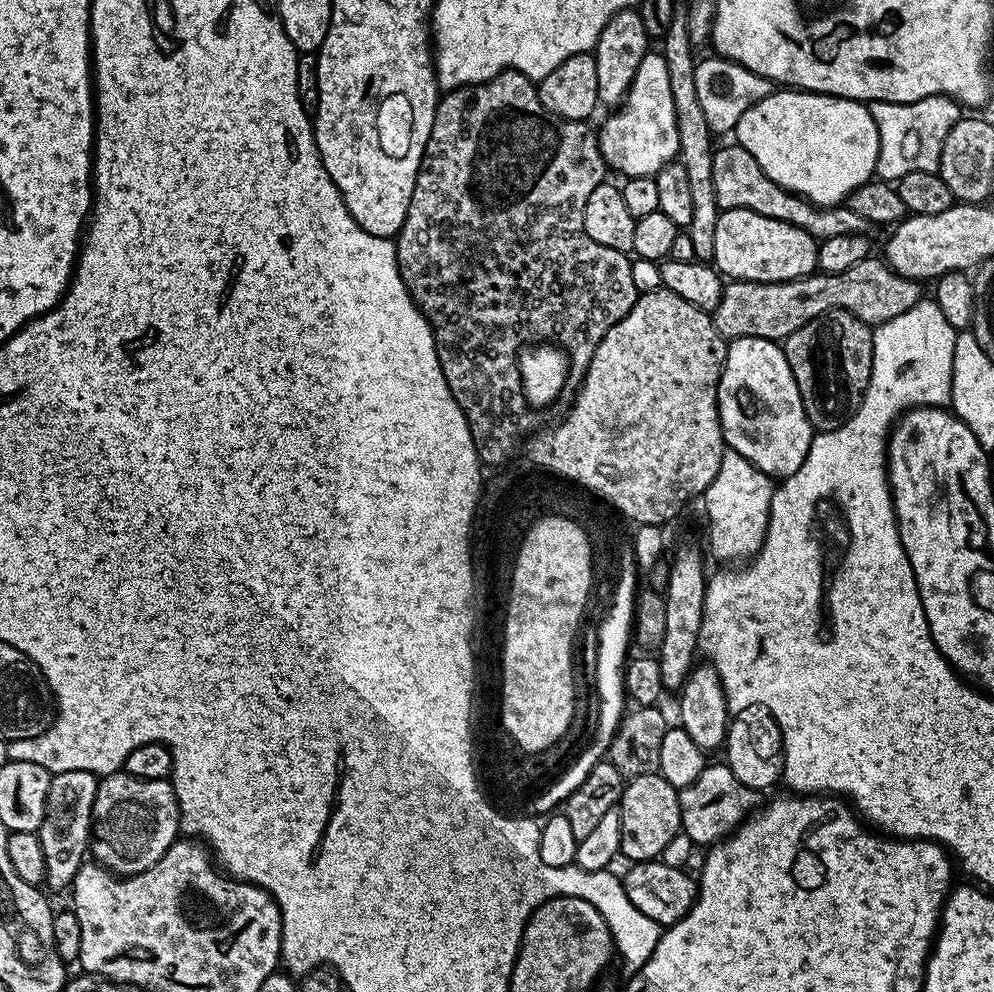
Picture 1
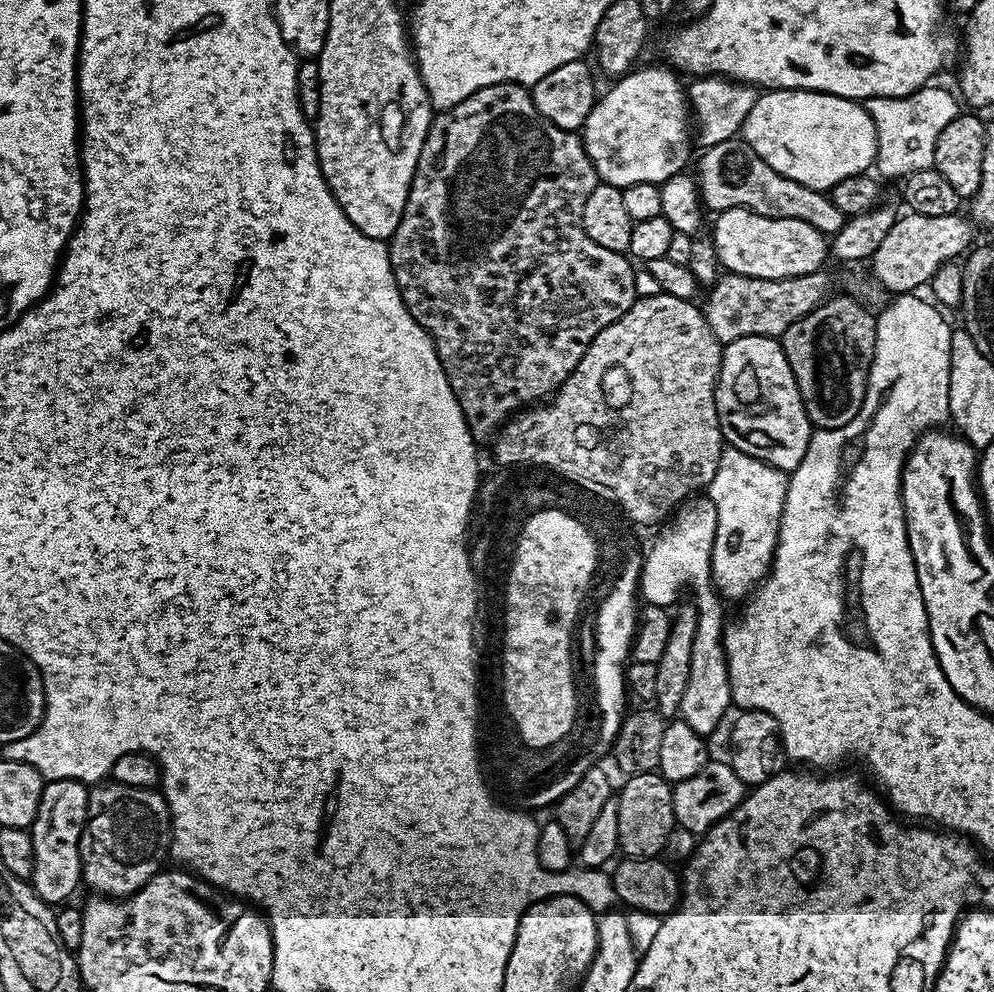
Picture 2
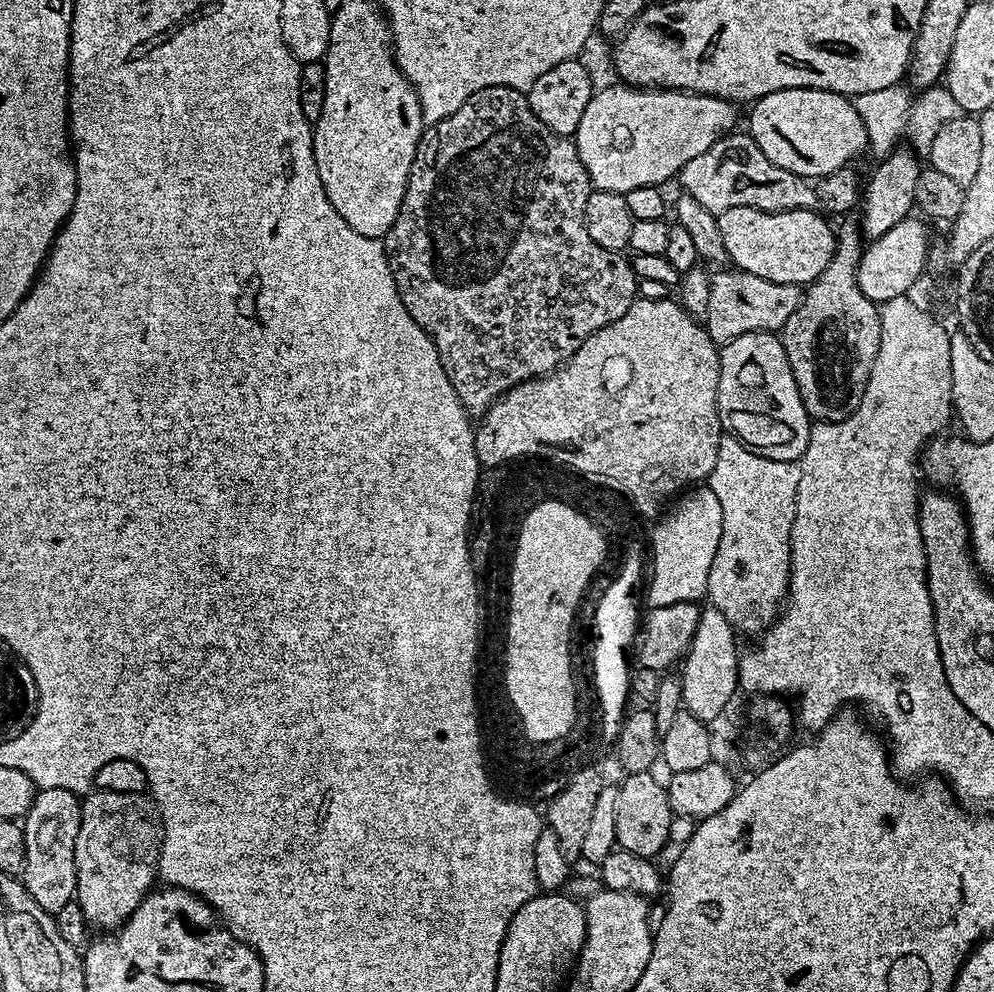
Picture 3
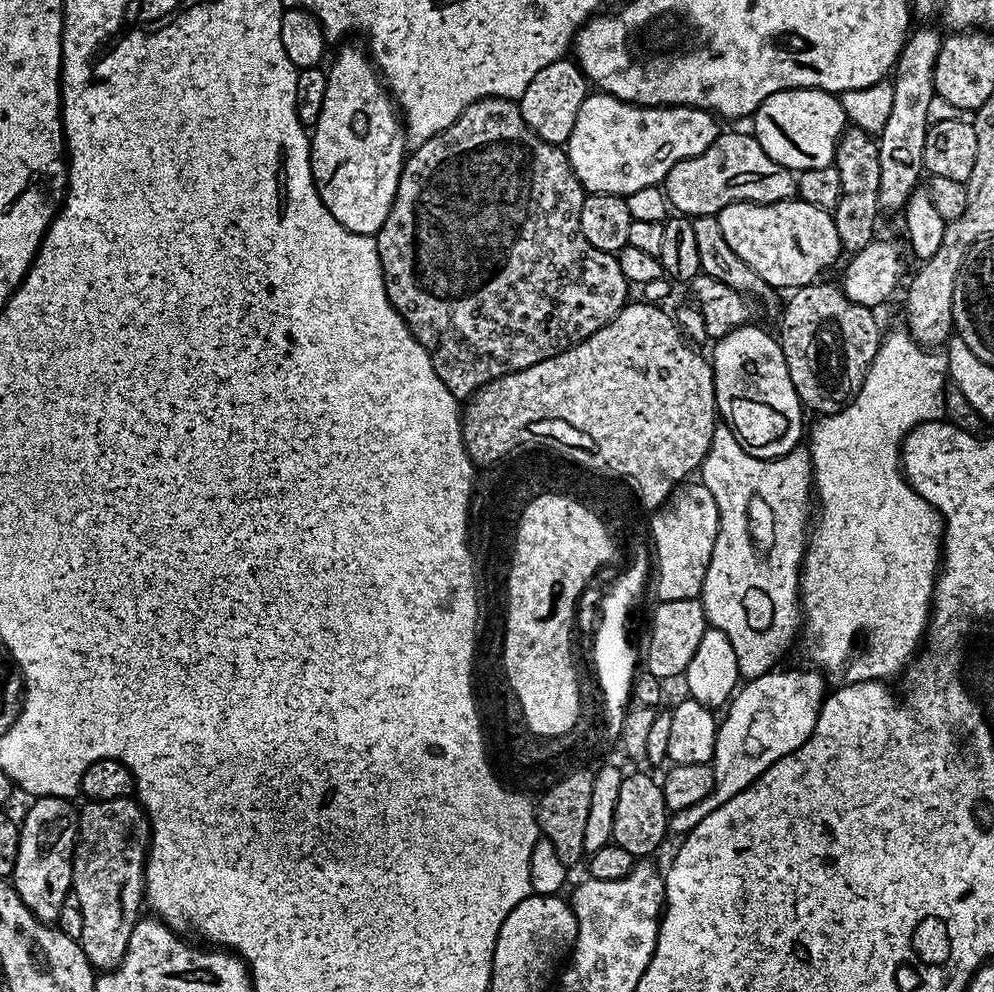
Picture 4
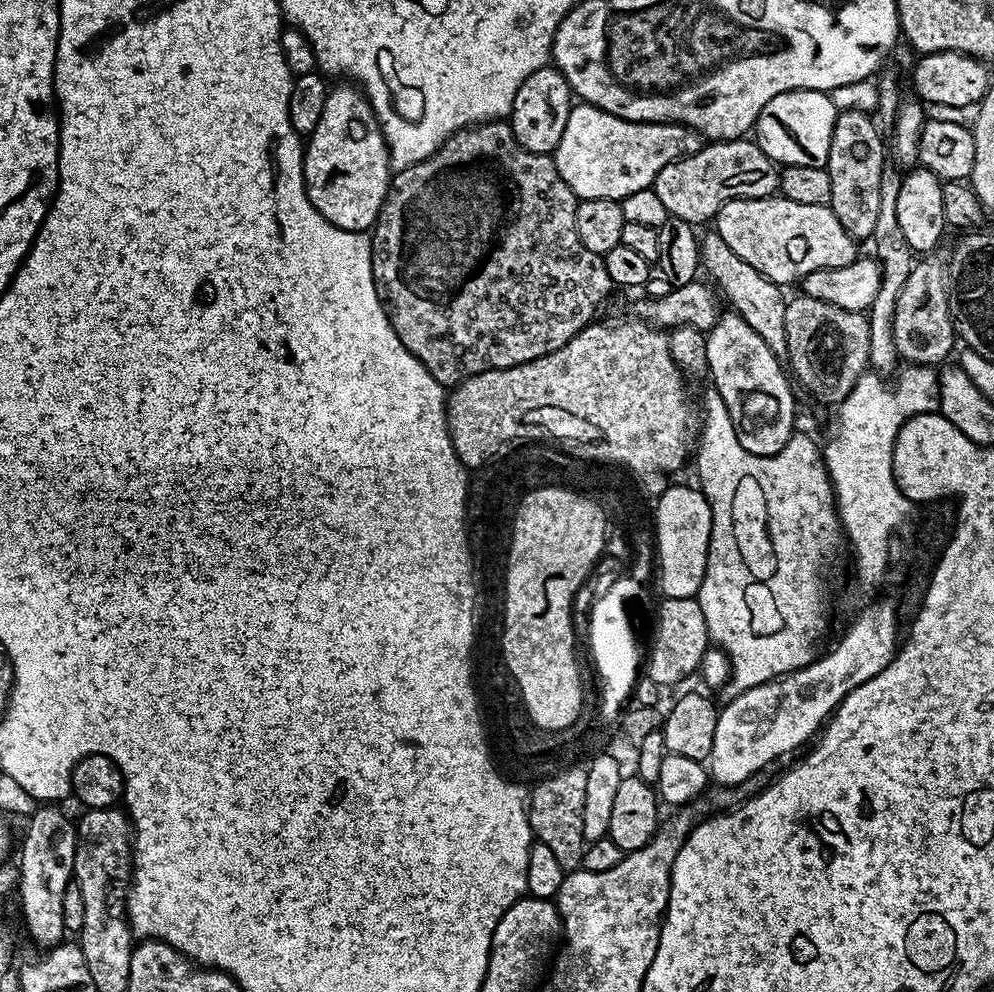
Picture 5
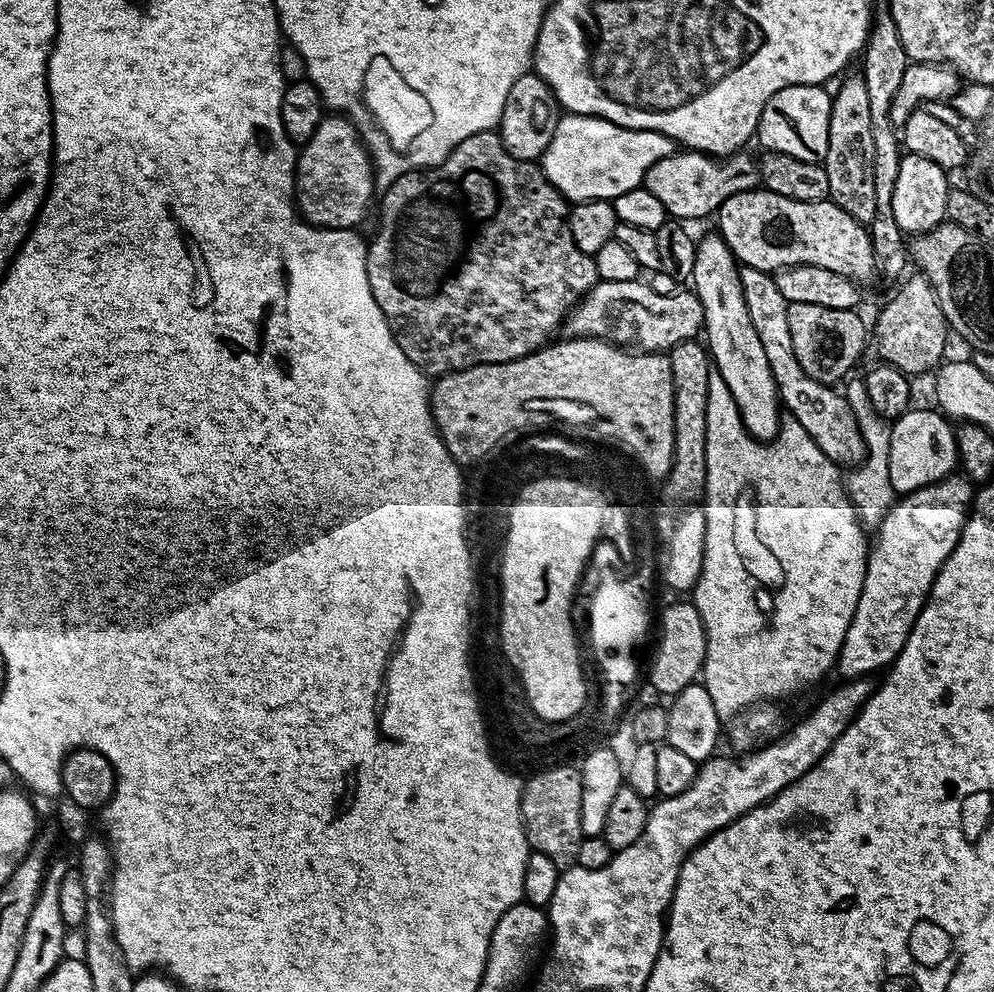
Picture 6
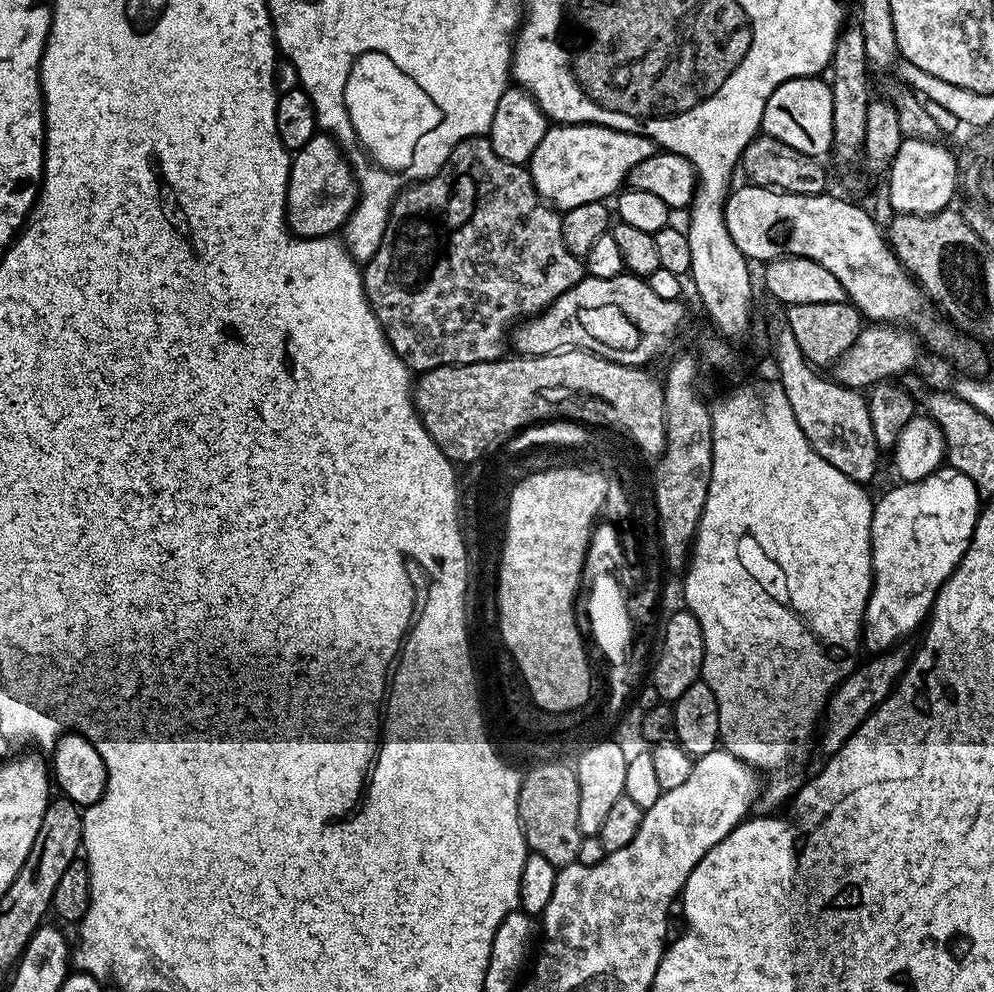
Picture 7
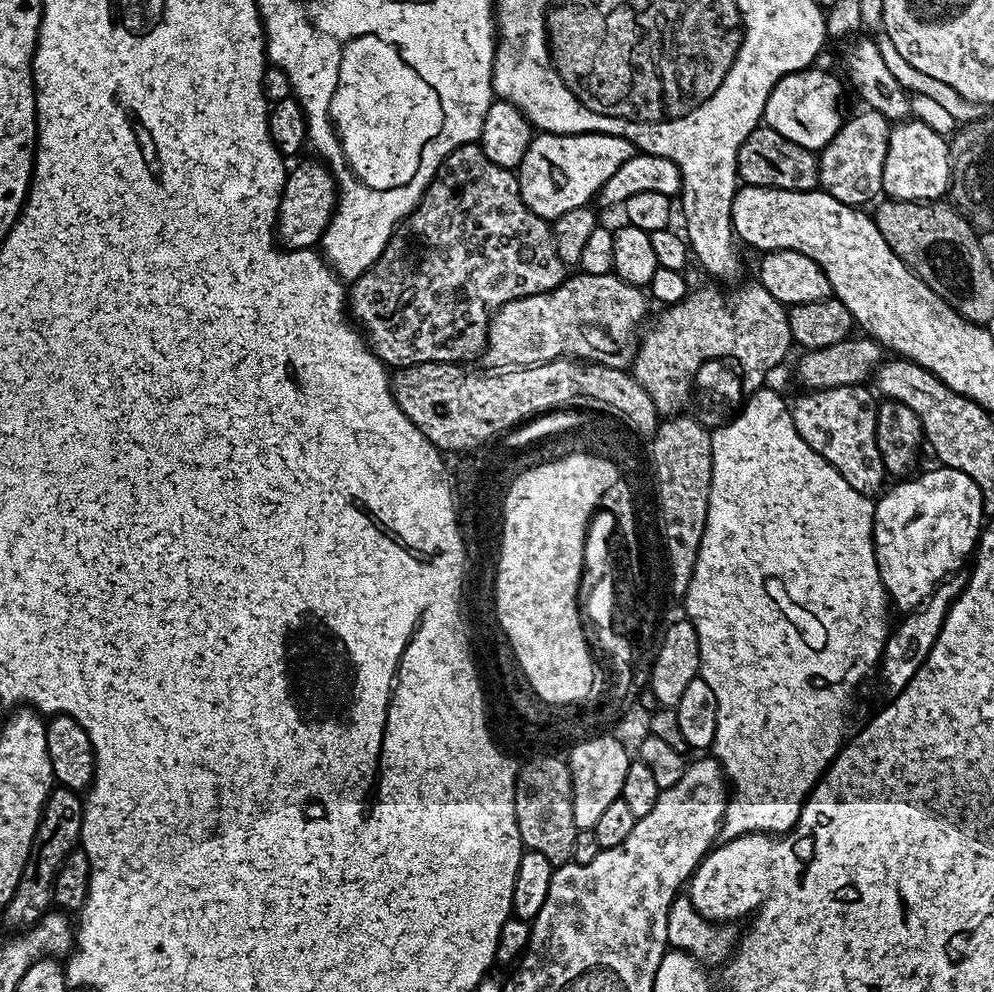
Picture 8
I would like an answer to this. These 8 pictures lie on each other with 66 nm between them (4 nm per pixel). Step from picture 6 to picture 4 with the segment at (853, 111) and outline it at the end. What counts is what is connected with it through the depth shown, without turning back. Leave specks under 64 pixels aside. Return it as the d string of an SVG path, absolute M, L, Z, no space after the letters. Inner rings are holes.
M855 126L845 127L840 141L836 143L834 166L840 179L840 198L838 206L831 211L832 221L838 230L841 249L851 254L872 243L877 235L876 219L882 216L878 202L878 181L882 170L878 167L877 137Z

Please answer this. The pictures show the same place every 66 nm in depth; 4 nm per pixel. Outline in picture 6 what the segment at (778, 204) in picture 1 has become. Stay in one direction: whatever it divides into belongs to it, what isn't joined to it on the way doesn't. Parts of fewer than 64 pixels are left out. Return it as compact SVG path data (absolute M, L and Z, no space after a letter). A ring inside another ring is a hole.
M677 150L672 155L654 162L650 170L646 170L642 185L662 206L669 217L681 222L700 220L703 216L715 213L730 198L739 192L751 192L761 187L760 166L757 157L747 156L747 151L741 150L731 156L720 159L708 155L707 152Z

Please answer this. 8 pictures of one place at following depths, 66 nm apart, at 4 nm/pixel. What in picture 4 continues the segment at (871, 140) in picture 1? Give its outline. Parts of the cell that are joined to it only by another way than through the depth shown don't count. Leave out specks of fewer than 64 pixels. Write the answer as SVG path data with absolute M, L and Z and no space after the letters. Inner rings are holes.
M787 88L778 94L770 94L770 98L762 101L756 109L755 120L754 135L762 150L766 150L766 154L770 154L774 162L792 169L797 174L829 167L835 161L836 143L840 141L846 127L846 117L839 99L833 93L822 91L821 88Z

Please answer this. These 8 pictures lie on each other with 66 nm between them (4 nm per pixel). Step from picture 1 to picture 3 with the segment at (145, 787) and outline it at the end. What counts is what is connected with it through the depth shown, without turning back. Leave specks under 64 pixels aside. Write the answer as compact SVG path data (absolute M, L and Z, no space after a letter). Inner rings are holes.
M92 790L80 805L78 838L74 842L75 903L96 930L115 930L144 901L158 876L164 827L151 795Z

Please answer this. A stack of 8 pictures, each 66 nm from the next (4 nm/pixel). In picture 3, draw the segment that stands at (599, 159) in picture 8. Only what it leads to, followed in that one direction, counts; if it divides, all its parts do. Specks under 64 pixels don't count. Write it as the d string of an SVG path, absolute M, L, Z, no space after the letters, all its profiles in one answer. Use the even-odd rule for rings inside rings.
M616 82L613 88L604 88L601 92L600 89L593 91L590 102L586 106L586 114L582 114L582 122L578 122L574 143L580 155L582 166L586 166L588 176L592 179L593 189L623 194L635 188L650 188L663 185L663 180L668 180L671 176L673 179L680 169L686 166L686 162L690 162L690 158L698 158L698 154L710 150L710 146L714 146L714 142L718 142L721 136L731 133L737 127L736 108L737 105L735 103L723 100L717 96L699 96L696 92L657 90L655 88L633 88L623 82Z

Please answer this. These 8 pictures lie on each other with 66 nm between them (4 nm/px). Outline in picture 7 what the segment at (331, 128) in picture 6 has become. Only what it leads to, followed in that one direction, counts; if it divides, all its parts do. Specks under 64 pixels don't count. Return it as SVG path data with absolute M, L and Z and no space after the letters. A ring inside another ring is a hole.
M318 134L292 156L284 216L293 237L309 240L332 236L343 229L356 208L358 185L353 165L344 161L341 145L331 135Z

